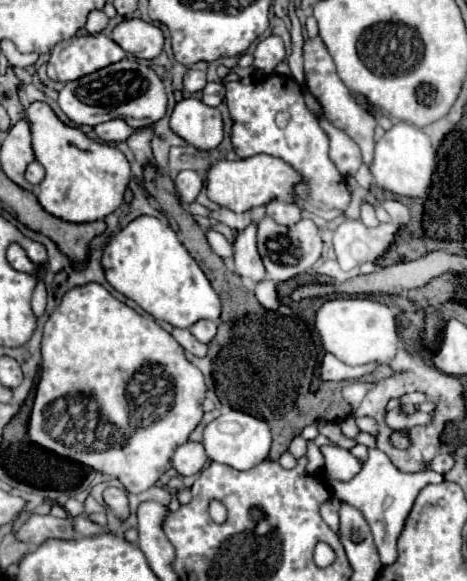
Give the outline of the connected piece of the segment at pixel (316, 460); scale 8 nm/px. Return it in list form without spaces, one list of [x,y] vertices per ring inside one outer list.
[[[308,440],[308,458],[310,458],[308,470],[318,470],[318,468],[322,468],[322,454],[320,454],[320,450],[316,450],[314,440]]]

